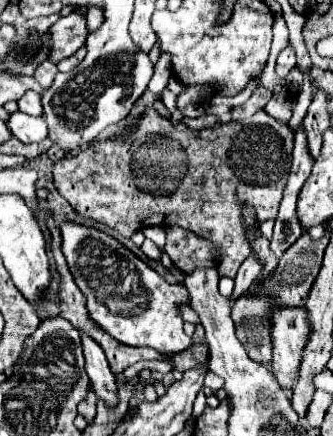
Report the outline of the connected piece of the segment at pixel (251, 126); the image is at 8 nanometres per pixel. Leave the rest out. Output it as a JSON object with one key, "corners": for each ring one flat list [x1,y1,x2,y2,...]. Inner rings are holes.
{"corners":[[145,107,133,131,125,131,113,139,97,141,75,155,55,161,53,185,77,213,119,229,125,239,149,225,179,225,197,233,199,237,217,245,221,255,217,267,219,275,235,279,239,265,251,253,243,209,251,207,255,211,255,227,269,219,275,221,291,169,293,147,293,129,289,123,271,117,263,109,245,121,231,121,211,129,195,131,185,123,171,125,169,119,161,117,155,109]]}

